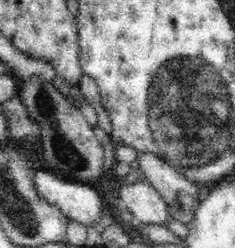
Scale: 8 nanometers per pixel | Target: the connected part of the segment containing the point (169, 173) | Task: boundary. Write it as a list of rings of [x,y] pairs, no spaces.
[[[137,147],[135,156],[144,180],[160,192],[177,220],[184,224],[189,222],[200,202],[197,198],[198,188],[191,187],[181,175],[177,175],[170,164],[155,151]]]

